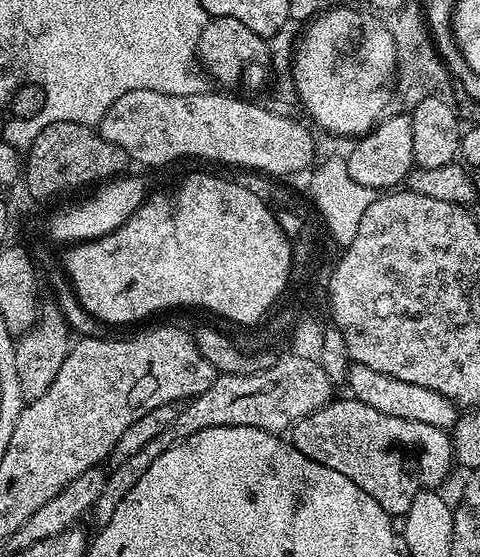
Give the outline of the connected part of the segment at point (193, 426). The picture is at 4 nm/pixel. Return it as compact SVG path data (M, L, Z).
M291 353L275 358L274 364L268 369L257 371L251 375L219 374L204 389L204 393L178 407L176 417L172 417L172 425L160 429L157 437L152 437L140 453L132 453L124 461L113 464L109 468L106 484L99 499L94 502L92 516L95 524L101 525L112 521L112 513L116 513L116 505L124 501L124 497L136 485L136 481L160 457L160 453L168 453L170 447L183 443L188 437L213 427L255 427L271 433L286 433L296 421L308 417L325 403L331 402L330 388L332 382L324 369L316 361L308 361Z

